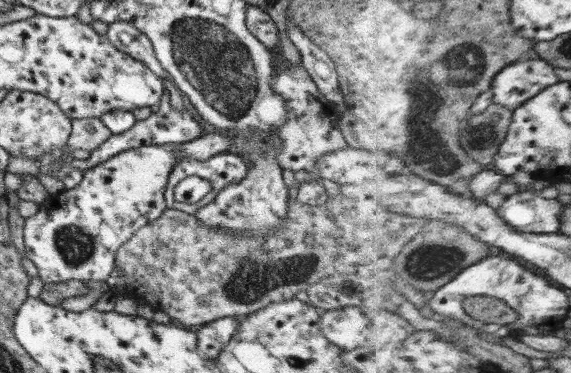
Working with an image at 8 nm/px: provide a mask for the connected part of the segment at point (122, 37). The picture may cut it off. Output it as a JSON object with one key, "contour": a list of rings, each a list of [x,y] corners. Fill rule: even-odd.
{"contour":[[[113,22],[109,25],[106,36],[120,52],[145,64],[160,78],[163,78],[164,69],[156,58],[151,40],[131,22]]]}

